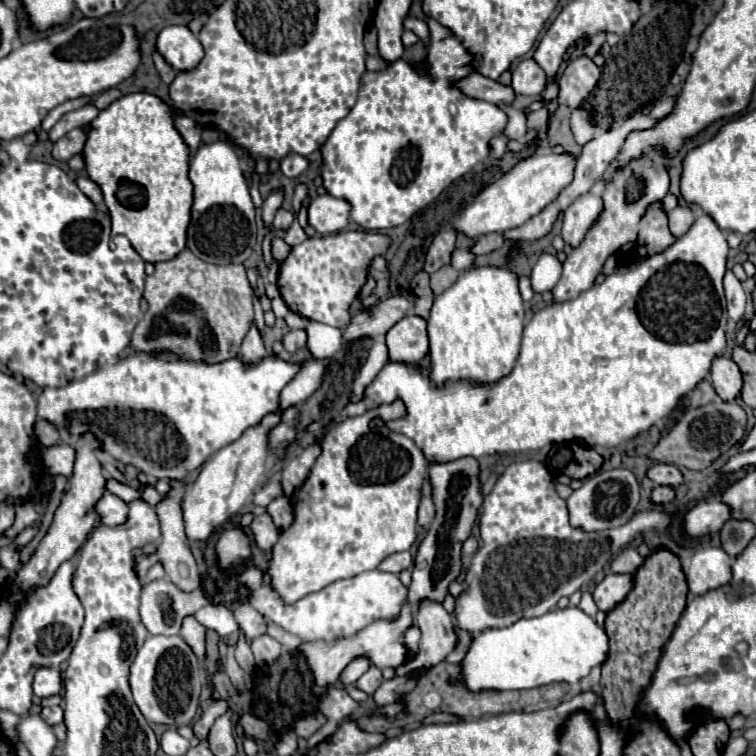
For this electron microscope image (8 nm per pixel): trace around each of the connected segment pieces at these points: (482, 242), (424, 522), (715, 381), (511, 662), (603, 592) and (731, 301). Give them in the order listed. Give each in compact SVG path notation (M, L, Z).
M489 233L489 235L481 237L481 239L475 243L473 253L475 253L475 255L485 255L485 253L497 251L497 249L503 247L503 243L505 243L505 239L503 239L501 233Z
M423 497L419 503L419 525L421 527L429 527L431 521L435 519L435 503L431 497Z
M717 355L711 367L711 385L723 401L735 401L741 391L741 371L731 357Z
M579 607L549 611L543 617L519 619L503 629L483 629L473 635L461 665L461 681L469 691L533 689L555 681L575 683L607 659L605 631Z
M607 575L593 591L593 599L595 599L595 605L609 613L611 609L615 609L625 597L627 593L631 591L631 575Z
M727 271L727 273L725 273L723 285L725 285L725 297L727 297L729 317L731 317L735 323L741 323L741 321L745 319L745 303L747 303L745 291L743 291L739 279L733 275L733 271Z

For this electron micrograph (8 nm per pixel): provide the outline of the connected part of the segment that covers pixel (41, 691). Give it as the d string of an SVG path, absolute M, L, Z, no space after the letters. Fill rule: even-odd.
M37 669L33 681L33 693L41 699L61 693L61 673L57 669Z

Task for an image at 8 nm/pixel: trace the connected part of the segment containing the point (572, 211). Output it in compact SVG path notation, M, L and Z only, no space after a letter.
M595 191L577 197L563 213L561 237L565 239L565 243L577 247L599 213L601 213L601 197Z

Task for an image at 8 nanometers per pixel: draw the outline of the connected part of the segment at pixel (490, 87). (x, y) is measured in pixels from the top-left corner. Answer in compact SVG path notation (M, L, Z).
M473 73L465 77L463 81L457 83L457 87L461 87L461 91L465 91L465 95L469 97L477 97L495 105L497 103L511 105L515 99L515 91L509 85L501 85L499 81L483 77L481 73Z

